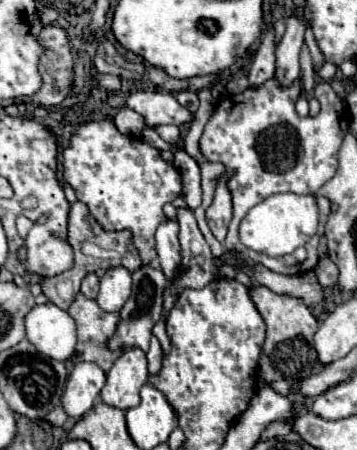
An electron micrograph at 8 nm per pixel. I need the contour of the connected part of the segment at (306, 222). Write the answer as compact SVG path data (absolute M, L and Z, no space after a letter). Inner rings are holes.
M282 193L282 195L272 195L264 199L256 207L252 207L248 215L242 219L240 241L246 247L266 253L270 257L282 257L282 255L292 253L316 233L316 221L318 221L316 197L318 195L296 195L294 197L294 193Z

